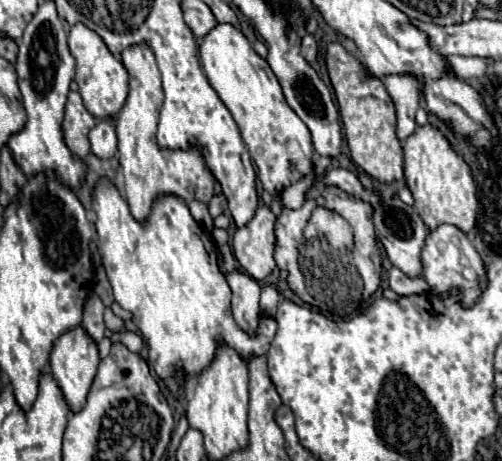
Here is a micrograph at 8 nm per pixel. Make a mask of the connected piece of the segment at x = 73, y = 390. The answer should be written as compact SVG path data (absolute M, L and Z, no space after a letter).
M82 325L62 333L54 345L52 345L52 351L50 351L50 371L54 375L54 379L58 381L62 393L64 393L64 399L72 409L80 409L80 405L84 405L84 397L88 395L88 389L92 385L92 379L96 375L96 369L98 369L98 363L100 363L100 357L98 357L98 345L94 343L94 339L84 331Z

